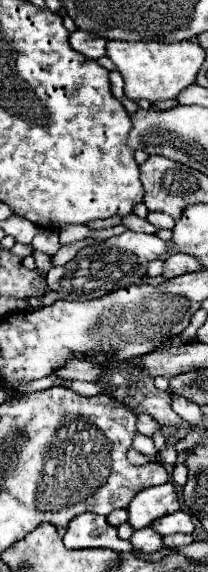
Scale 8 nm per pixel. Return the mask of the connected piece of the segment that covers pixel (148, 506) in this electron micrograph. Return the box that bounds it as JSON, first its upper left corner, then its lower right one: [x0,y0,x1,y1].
[128,482,180,530]

